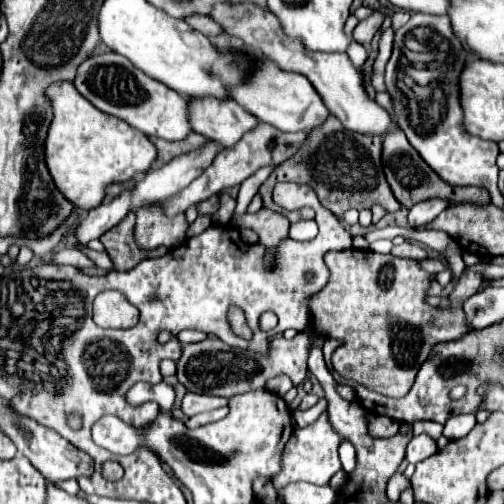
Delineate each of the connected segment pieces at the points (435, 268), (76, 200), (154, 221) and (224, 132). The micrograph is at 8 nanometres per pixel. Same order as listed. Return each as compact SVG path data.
M425 258L425 260L417 260L419 266L429 272L429 274L437 274L441 270L445 270L445 262L443 260L431 260L431 258Z
M53 82L47 88L47 100L53 108L53 120L47 130L45 162L55 186L73 206L97 208L105 198L107 184L145 174L155 162L157 150L143 132L91 106L71 82Z
M159 204L149 206L147 210L139 210L137 226L135 226L135 240L141 248L157 248L167 246L175 248L185 242L185 232L189 222L185 214L175 214L175 218L167 218Z
M189 98L187 110L191 112L191 128L225 148L239 142L245 132L259 124L253 114L233 100Z

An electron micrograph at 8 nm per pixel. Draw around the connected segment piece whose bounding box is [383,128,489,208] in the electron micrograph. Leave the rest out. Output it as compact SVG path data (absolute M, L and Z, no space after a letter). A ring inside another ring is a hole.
M395 128L391 134L383 136L383 172L385 178L395 194L395 198L399 200L401 206L411 208L415 202L427 200L427 198L447 198L453 204L459 202L475 202L475 204L485 204L489 202L489 194L483 188L473 188L473 186L449 186L447 182L443 182L425 162L423 158L417 154L415 148L411 148L411 144L407 142L403 130Z

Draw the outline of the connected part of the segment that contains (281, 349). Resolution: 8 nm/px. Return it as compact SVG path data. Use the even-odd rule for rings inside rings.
M299 332L293 340L287 340L283 336L275 336L269 340L269 352L267 356L233 348L225 344L223 340L211 336L197 344L183 344L183 356L177 362L177 378L179 382L189 390L197 394L209 394L209 396L223 396L231 398L235 394L251 392L265 388L265 382L275 378L277 374L287 374L293 382L293 386L303 384L307 376L307 350L311 346L311 340L305 332Z

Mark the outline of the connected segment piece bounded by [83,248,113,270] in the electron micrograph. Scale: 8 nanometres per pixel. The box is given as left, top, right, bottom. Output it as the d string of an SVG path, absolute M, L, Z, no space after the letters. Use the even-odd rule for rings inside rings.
M83 248L83 254L87 254L87 258L93 260L95 266L105 268L105 270L113 270L113 262L109 260L107 252L95 252L95 250L89 250L89 248Z

